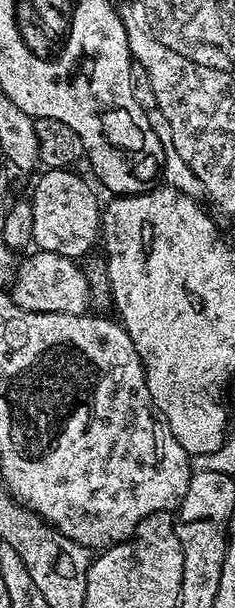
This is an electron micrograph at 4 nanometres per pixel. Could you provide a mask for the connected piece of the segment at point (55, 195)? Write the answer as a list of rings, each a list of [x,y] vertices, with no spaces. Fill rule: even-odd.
[[[52,168],[44,171],[44,176],[35,184],[35,193],[29,196],[33,206],[33,244],[38,251],[52,252],[72,258],[86,257],[101,236],[101,200],[95,197],[95,192],[75,173],[66,168]]]

